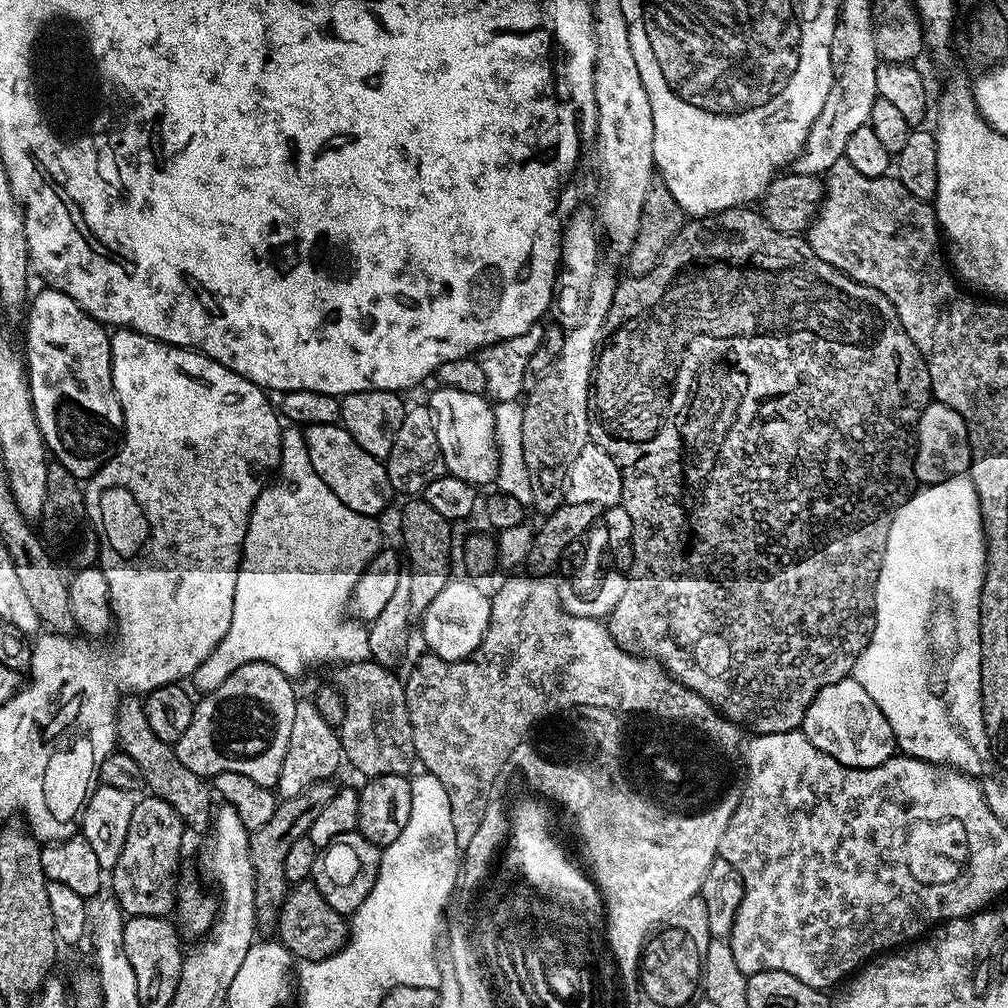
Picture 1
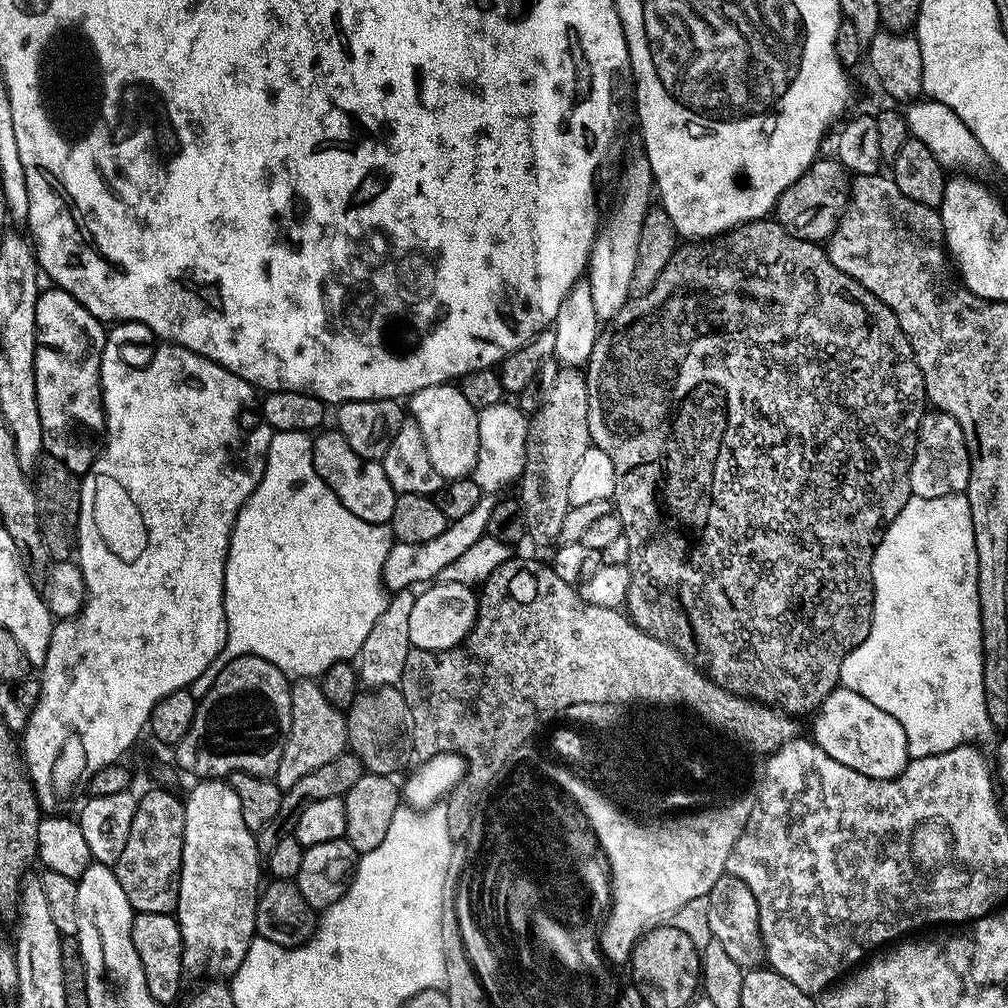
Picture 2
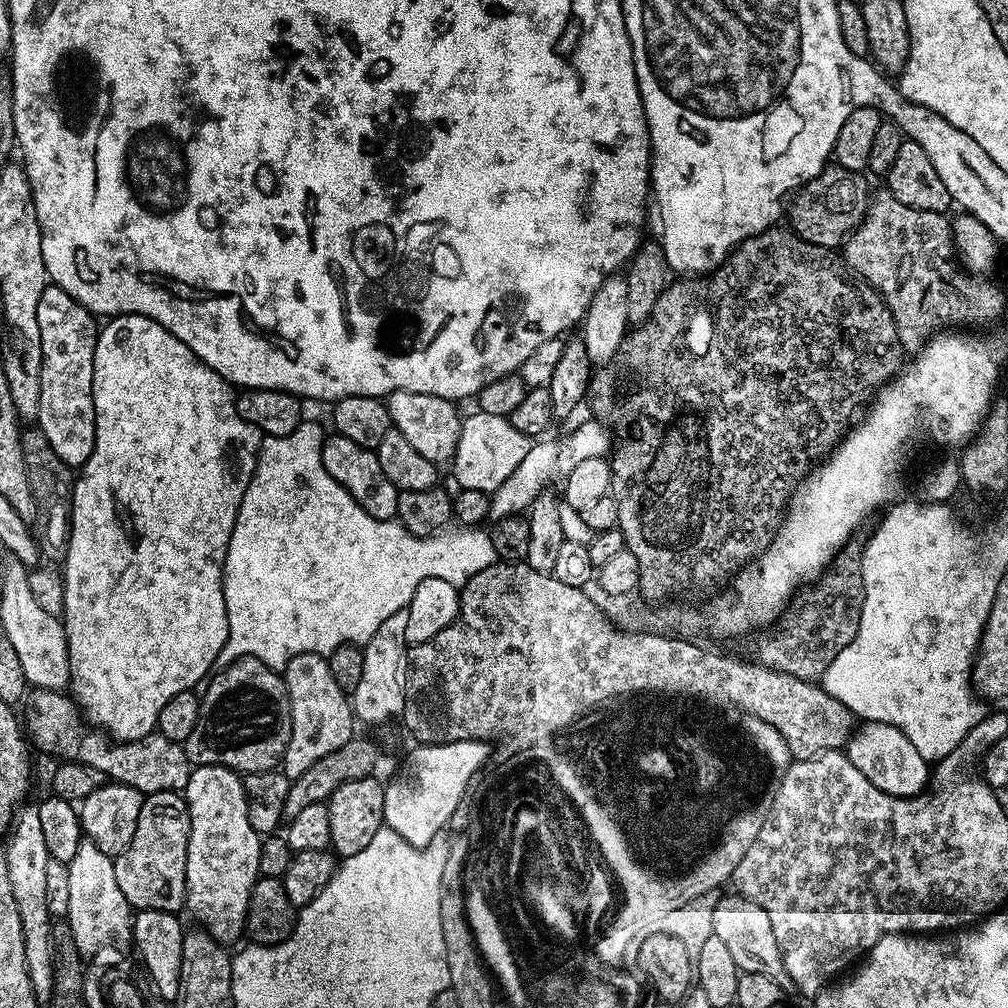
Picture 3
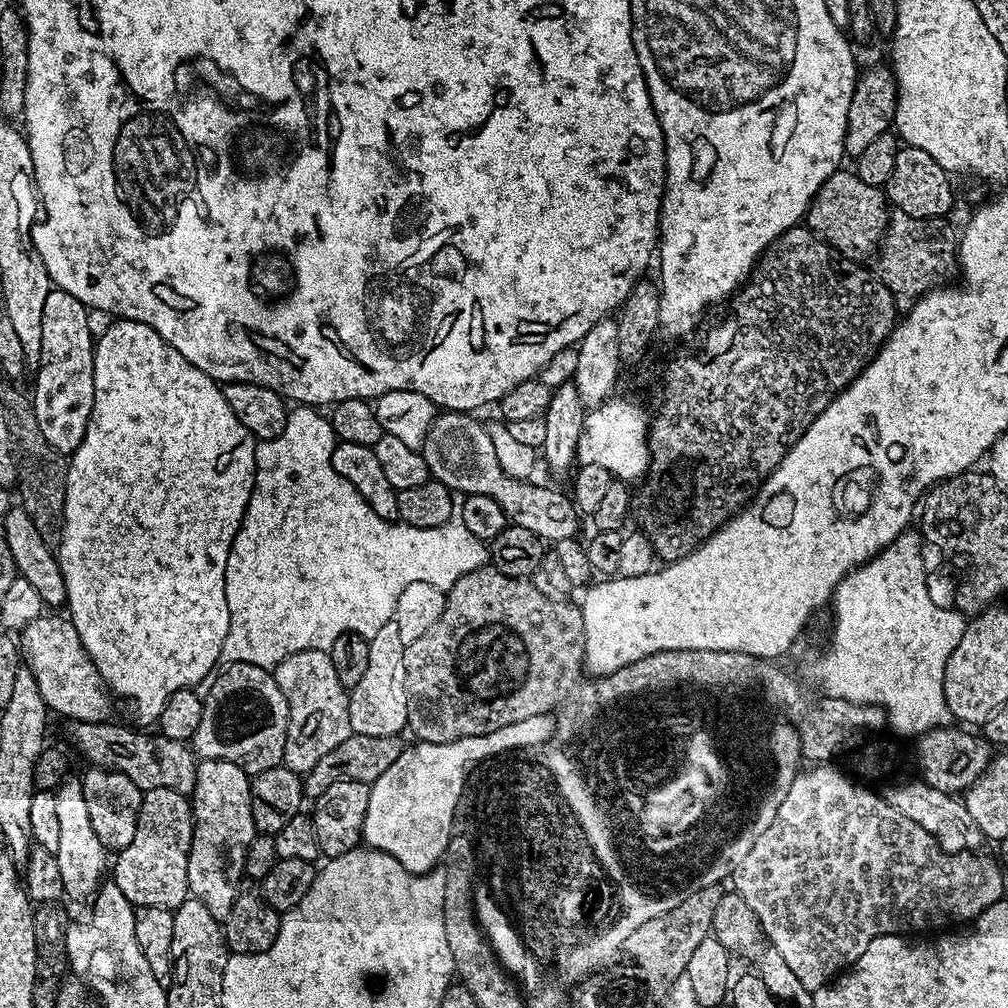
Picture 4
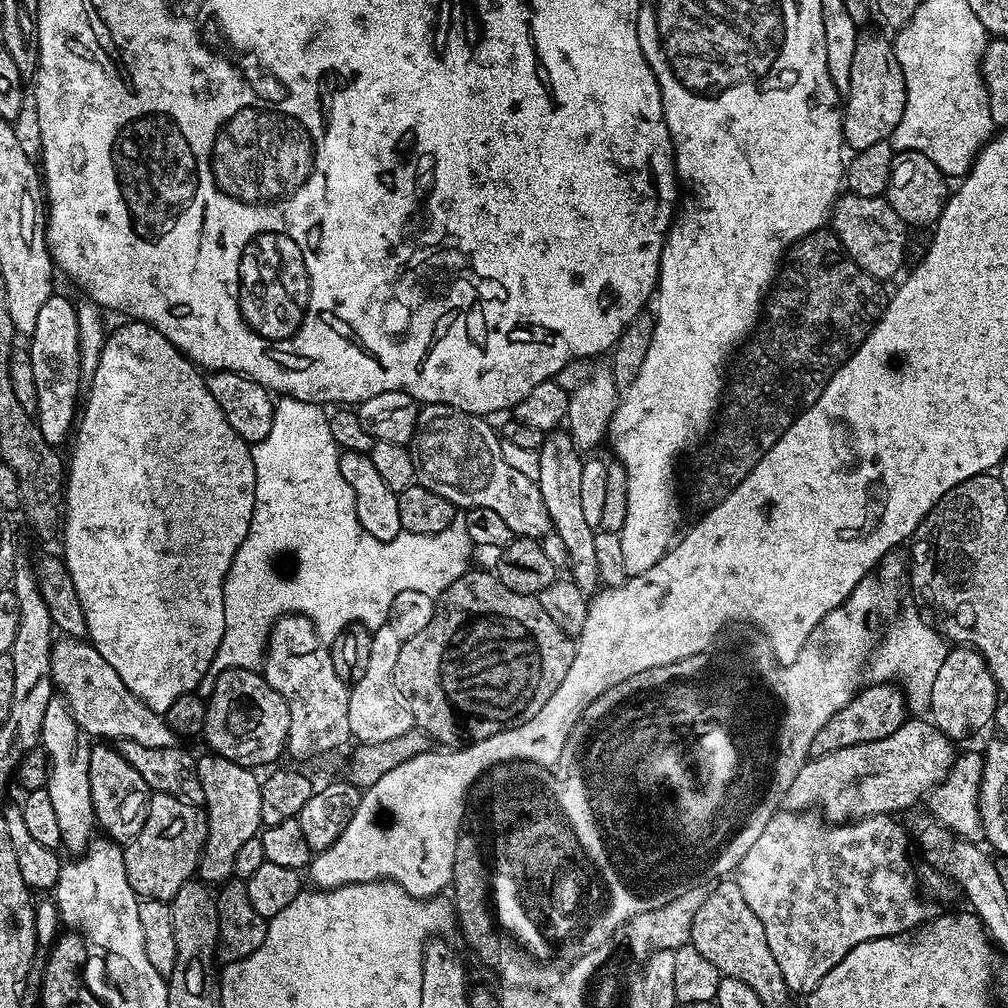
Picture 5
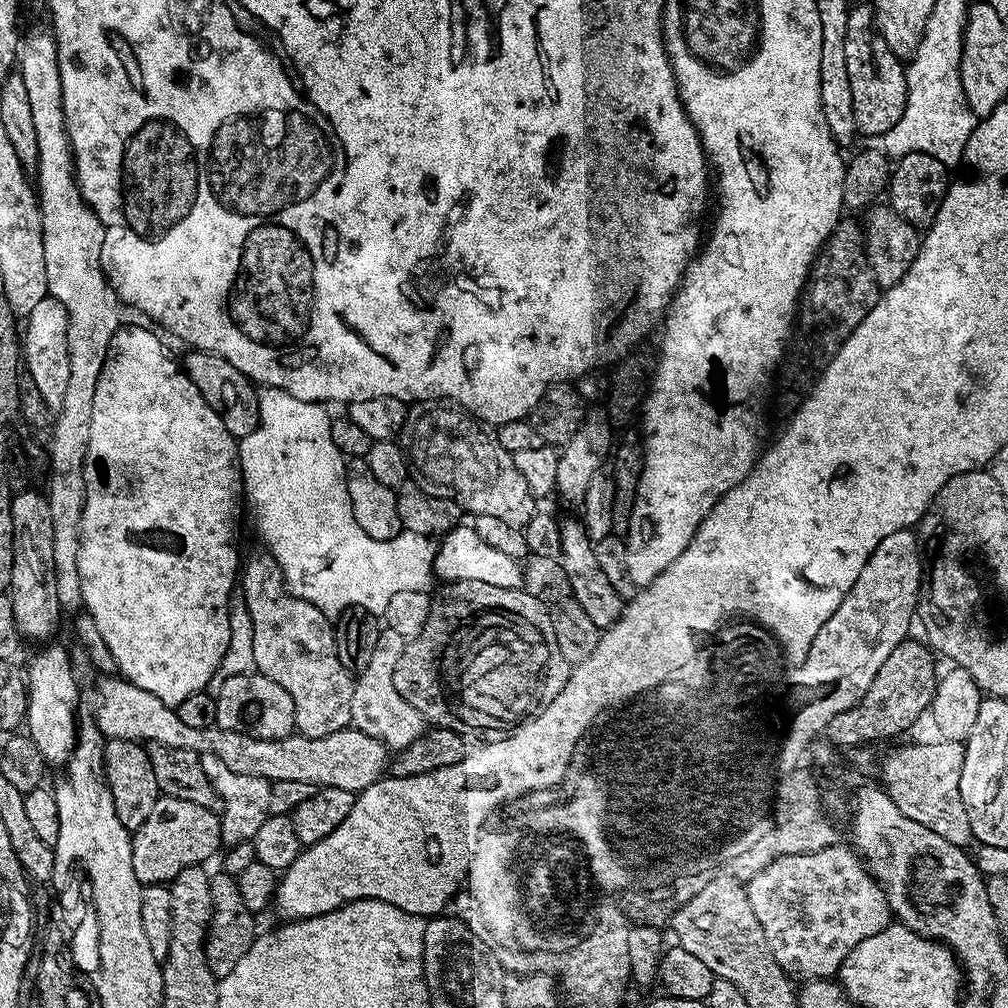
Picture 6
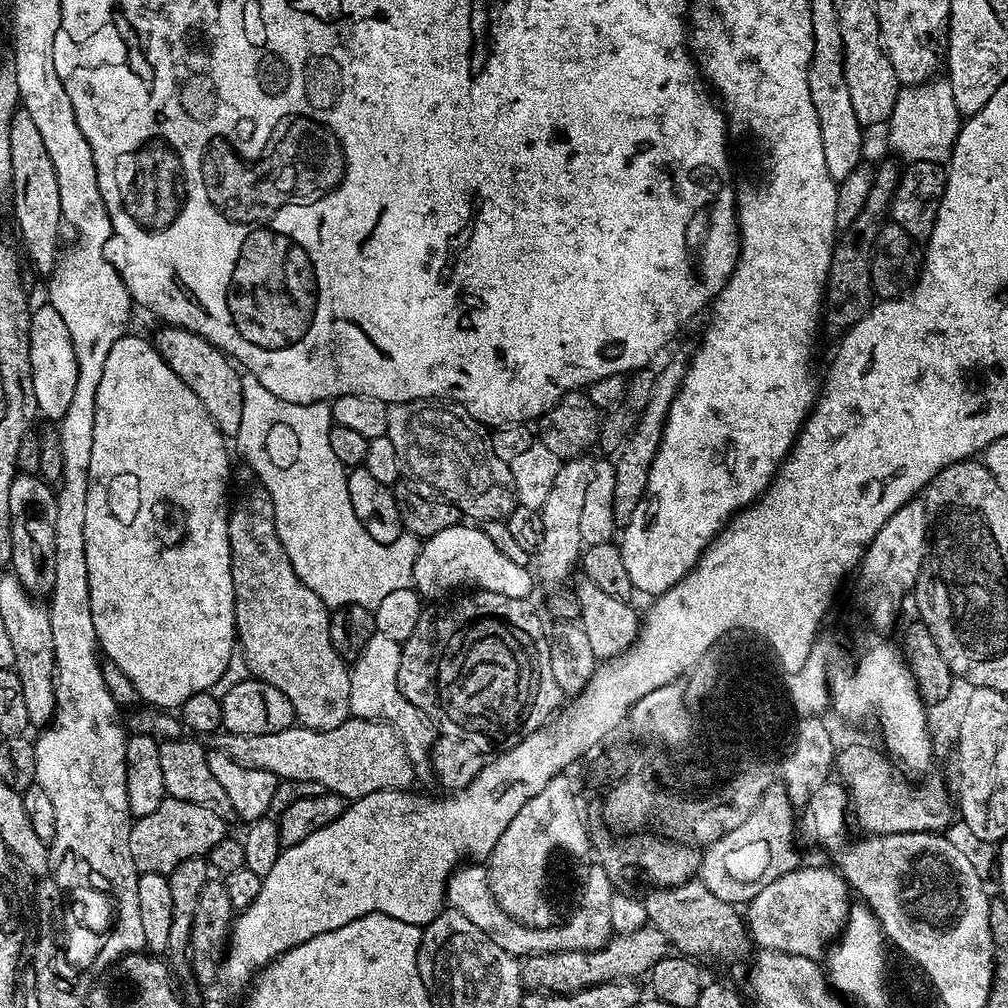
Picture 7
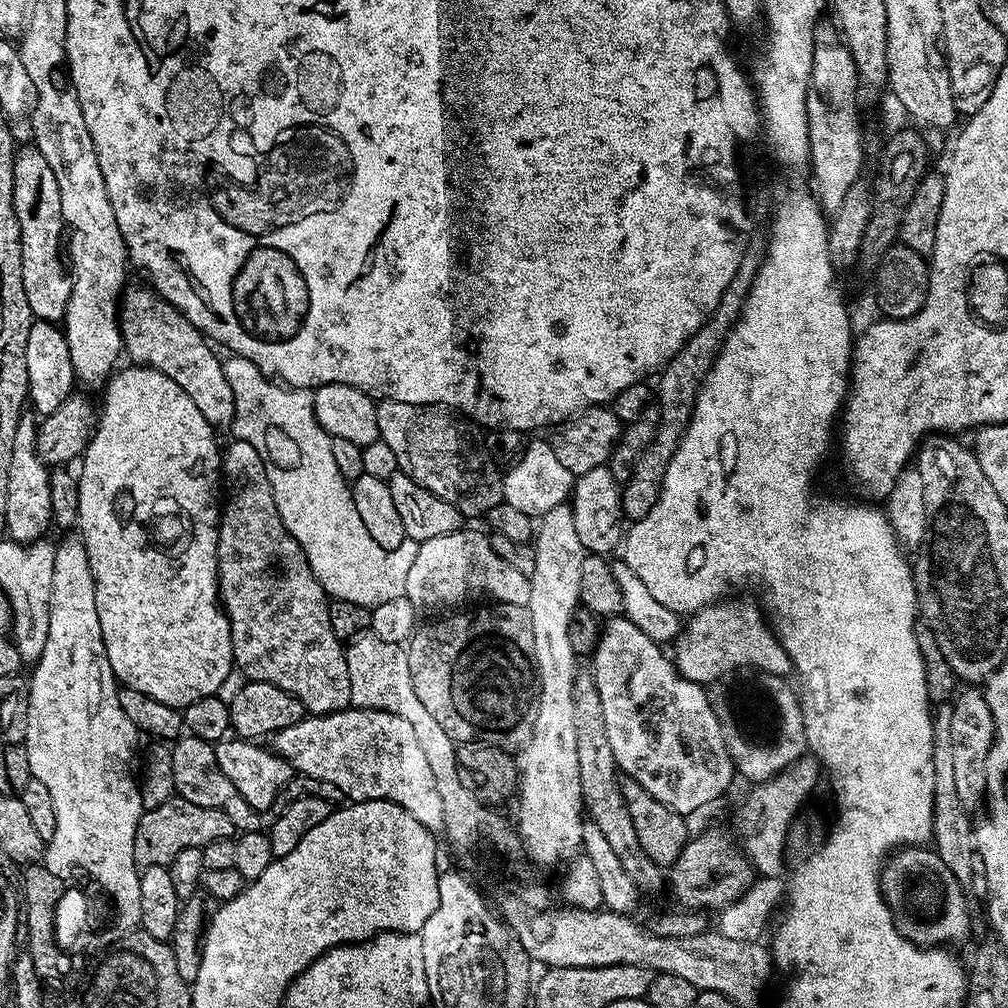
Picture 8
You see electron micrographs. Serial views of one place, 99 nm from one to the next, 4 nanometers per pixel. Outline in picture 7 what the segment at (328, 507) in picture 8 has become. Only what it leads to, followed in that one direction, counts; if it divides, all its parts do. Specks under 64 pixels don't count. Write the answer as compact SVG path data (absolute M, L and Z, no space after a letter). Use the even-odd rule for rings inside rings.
M247 374L241 375L240 381L242 382L242 426L238 426L238 434L234 437L234 444L240 447L245 462L252 467L253 474L257 476L253 477L270 494L274 506L274 526L278 530L278 538L286 550L286 558L290 558L290 566L294 570L294 574L298 574L298 578L302 578L302 582L306 582L306 586L310 586L310 590L314 590L314 594L318 594L318 598L322 598L322 602L332 610L347 604L357 604L374 610L378 606L378 602L382 602L382 598L386 598L386 594L391 594L394 590L413 587L412 575L414 574L415 560L419 556L422 545L421 541L411 534L404 534L392 544L379 544L374 542L374 538L370 538L370 534L366 534L362 522L358 522L358 518L354 514L354 506L350 506L348 472L344 464L338 462L338 458L330 446L328 432L334 423L331 407L327 403L295 404L294 402L286 402L282 398L270 394L270 390L266 390L266 386L262 386L262 382L258 382L258 378Z

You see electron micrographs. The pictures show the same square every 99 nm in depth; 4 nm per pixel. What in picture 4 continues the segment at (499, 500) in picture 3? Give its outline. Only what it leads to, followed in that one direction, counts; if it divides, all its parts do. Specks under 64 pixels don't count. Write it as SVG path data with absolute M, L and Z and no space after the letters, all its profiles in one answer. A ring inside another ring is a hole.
M610 398L599 408L593 408L585 415L582 434L576 447L576 464L602 466L617 480L640 482L648 470L648 433L650 416L640 404L632 400Z

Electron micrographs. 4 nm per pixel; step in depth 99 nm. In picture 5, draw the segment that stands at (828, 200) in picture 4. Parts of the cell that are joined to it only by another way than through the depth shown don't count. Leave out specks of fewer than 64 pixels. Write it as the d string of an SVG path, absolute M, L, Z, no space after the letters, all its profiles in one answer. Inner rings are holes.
M849 191L837 196L830 213L830 231L840 239L848 259L866 275L878 282L901 275L900 267L908 252L910 228L902 218L898 218L898 214L894 214L894 206L890 206L884 196L859 196Z

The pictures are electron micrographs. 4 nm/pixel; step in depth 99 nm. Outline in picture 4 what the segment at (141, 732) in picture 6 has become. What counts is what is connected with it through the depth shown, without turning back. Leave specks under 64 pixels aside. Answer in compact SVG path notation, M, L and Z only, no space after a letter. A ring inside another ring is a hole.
M45 614L24 625L18 636L23 661L34 674L46 706L55 715L57 712L60 716L69 716L69 721L82 720L91 724L109 719L113 715L114 697L86 654L82 638L78 638L78 630L74 630L71 619L61 616Z

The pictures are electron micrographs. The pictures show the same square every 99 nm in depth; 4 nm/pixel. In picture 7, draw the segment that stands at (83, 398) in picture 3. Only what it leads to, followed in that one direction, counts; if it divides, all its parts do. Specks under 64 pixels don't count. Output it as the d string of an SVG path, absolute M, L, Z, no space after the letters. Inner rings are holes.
M46 298L40 302L28 314L28 345L30 366L34 366L34 394L38 397L40 416L48 422L59 422L74 398L74 385L78 382L78 358L74 358L74 338L64 315Z

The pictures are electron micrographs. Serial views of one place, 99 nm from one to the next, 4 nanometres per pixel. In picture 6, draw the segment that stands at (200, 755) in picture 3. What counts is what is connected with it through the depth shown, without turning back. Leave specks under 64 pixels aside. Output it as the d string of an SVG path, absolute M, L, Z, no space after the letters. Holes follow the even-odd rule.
M250 671L233 676L225 676L219 681L220 689L215 689L215 727L234 730L234 734L246 734L259 740L281 740L293 735L296 727L294 701L278 682L270 682L261 672Z

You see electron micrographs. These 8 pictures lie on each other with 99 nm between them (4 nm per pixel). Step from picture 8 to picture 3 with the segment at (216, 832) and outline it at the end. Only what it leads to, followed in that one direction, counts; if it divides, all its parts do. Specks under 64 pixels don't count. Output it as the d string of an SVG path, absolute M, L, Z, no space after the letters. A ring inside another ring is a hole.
M149 792L142 802L142 810L138 814L138 830L134 830L134 838L130 838L130 846L122 850L112 861L114 878L118 878L118 890L126 898L133 909L162 910L179 913L186 904L186 854L190 842L190 814L188 804L178 792Z

